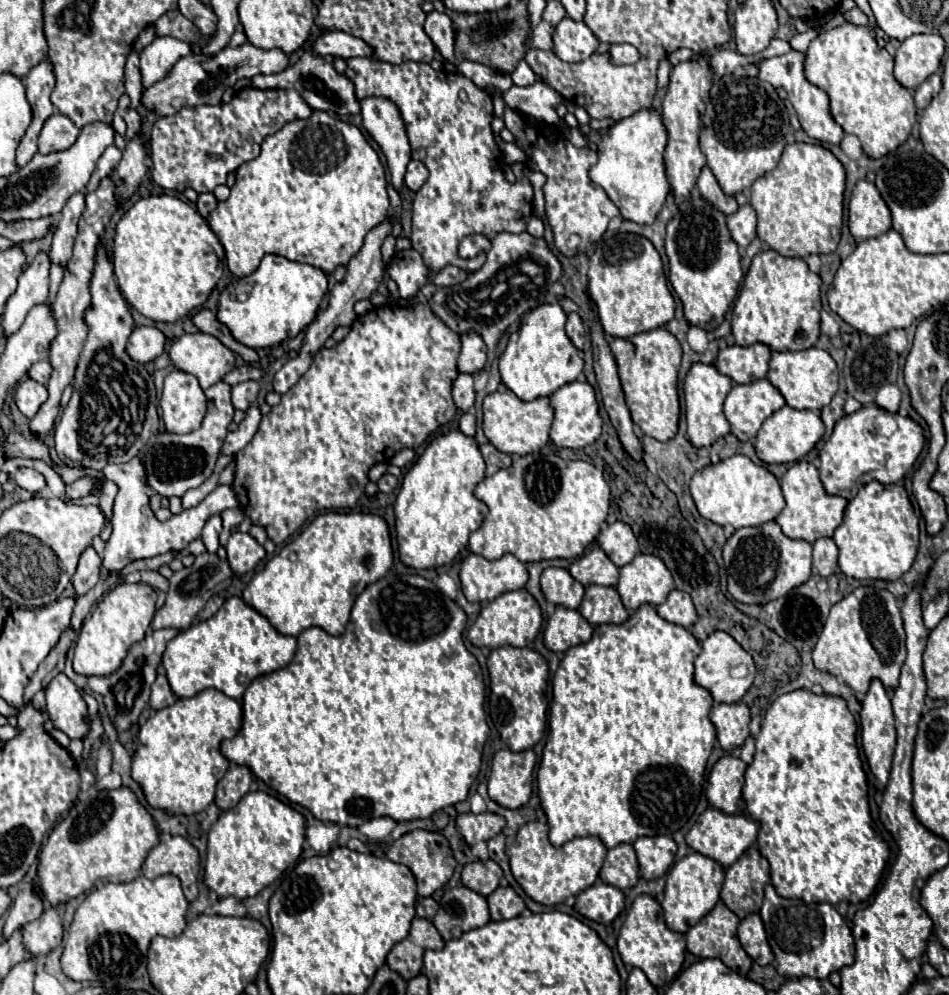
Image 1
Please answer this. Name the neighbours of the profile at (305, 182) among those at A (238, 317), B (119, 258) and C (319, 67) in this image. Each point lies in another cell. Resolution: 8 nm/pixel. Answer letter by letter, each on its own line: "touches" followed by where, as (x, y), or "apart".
A: touches (287, 259)
B: touches (217, 237)
C: touches (329, 113)

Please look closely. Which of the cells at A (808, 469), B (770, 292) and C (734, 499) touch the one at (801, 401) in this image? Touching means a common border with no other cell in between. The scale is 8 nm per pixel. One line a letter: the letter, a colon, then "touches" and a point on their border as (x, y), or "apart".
A: apart
B: touches (792, 350)
C: apart

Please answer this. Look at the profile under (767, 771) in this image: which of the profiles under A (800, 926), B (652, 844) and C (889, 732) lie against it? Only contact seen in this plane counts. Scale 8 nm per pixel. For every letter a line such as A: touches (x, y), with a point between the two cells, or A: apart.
A: touches (799, 898)
B: apart
C: touches (859, 733)

